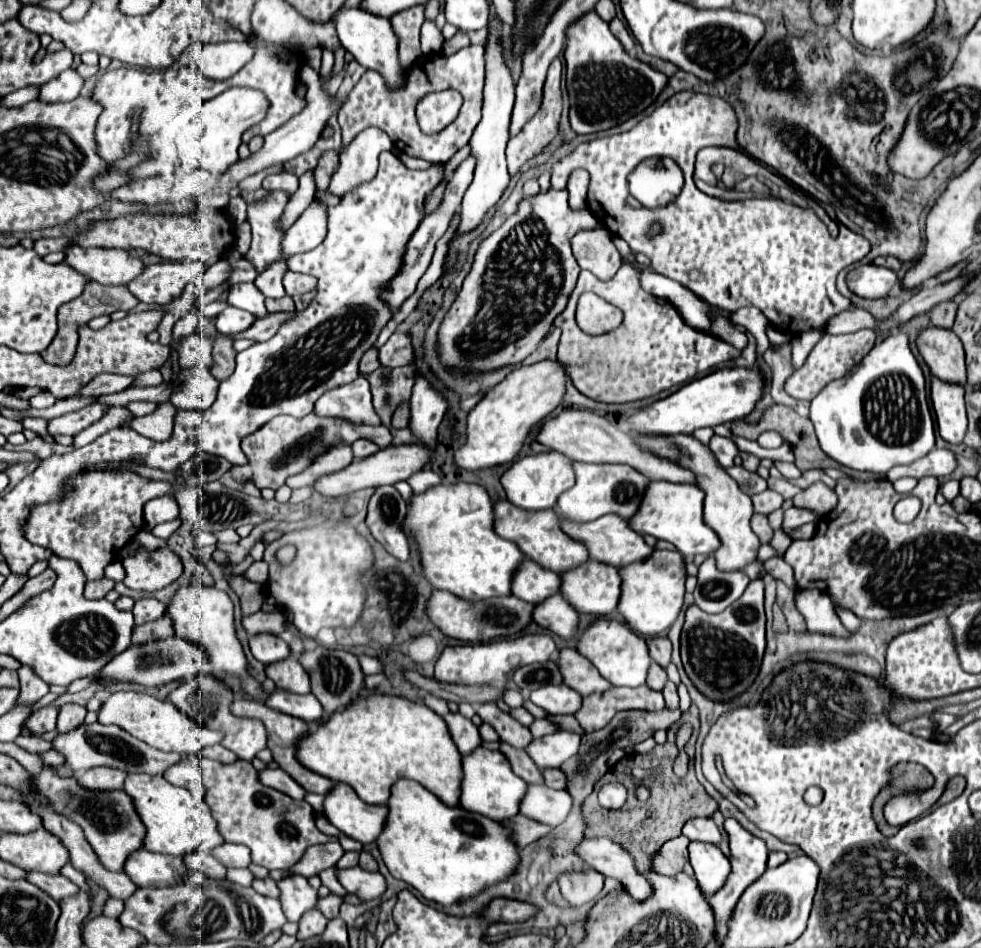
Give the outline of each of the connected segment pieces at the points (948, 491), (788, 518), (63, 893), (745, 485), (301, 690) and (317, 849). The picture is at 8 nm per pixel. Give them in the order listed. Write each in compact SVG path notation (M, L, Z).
M948 480L948 482L944 482L944 484L940 486L940 492L942 492L942 496L944 496L948 502L952 502L952 500L960 494L960 484L958 484L958 480Z
M788 508L784 512L784 522L782 522L782 532L786 536L790 536L796 528L800 528L806 522L814 522L818 520L816 514L808 514L808 510L796 510L796 508Z
M26 872L26 880L32 882L34 886L38 886L40 890L44 890L46 894L50 894L56 902L60 902L60 898L68 898L68 896L76 894L76 890L78 890L78 886L74 882L70 882L68 878L64 878L62 874Z
M732 466L726 470L736 482L738 486L748 494L748 496L754 496L756 492L764 492L766 490L766 480L760 478L756 472L748 472L746 468L742 466Z
M292 654L288 658L276 662L276 664L268 664L266 676L270 680L274 680L276 688L292 690L296 694L308 694L310 692L310 678L308 678L306 670L302 668L302 664Z
M328 842L328 844L316 844L316 846L310 846L304 856L288 868L290 876L294 874L300 874L304 878L310 878L310 876L318 876L322 870L326 868L334 868L338 858L344 854L340 842Z

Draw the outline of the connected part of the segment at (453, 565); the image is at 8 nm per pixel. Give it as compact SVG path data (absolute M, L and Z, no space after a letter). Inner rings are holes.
M438 484L428 488L422 494L412 494L408 502L408 514L402 522L402 530L408 538L418 546L420 564L422 564L422 576L430 582L436 590L448 590L460 598L468 600L480 600L480 598L492 598L492 596L508 596L510 594L510 582L512 574L522 562L524 554L518 550L518 546L510 540L500 538L492 530L492 500L488 492L478 484Z

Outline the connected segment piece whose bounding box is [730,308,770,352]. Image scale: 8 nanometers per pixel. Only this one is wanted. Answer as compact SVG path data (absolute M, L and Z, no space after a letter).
M740 308L740 310L730 314L730 322L732 324L740 324L748 332L754 334L754 338L758 342L758 352L764 352L768 348L768 344L770 344L768 336L766 336L768 320L766 320L766 316L758 308Z

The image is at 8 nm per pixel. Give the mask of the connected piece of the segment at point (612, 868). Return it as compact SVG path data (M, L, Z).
M582 838L574 848L578 858L586 862L586 866L600 870L604 876L612 876L620 880L620 884L634 896L644 900L650 894L648 882L636 872L632 856L618 844L608 838Z

